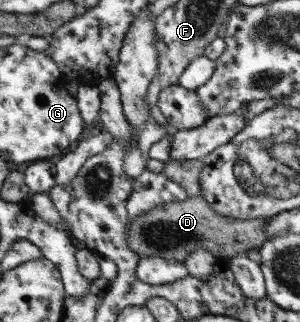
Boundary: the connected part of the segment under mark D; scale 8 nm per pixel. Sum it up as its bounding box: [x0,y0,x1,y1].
[128,196,267,262]

